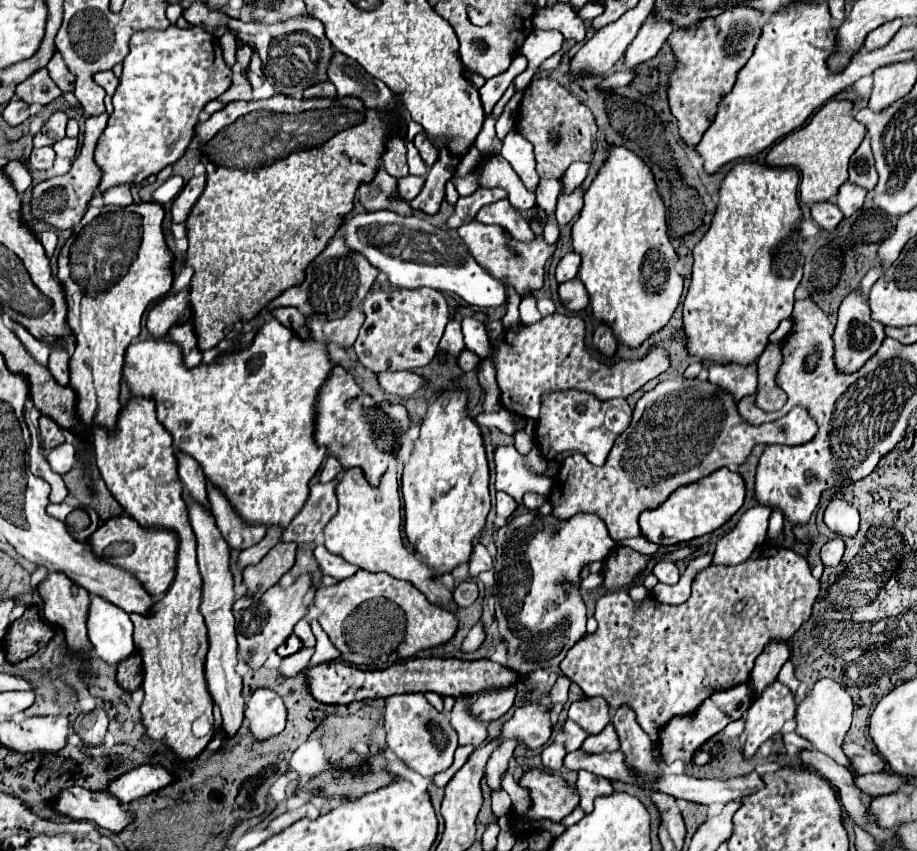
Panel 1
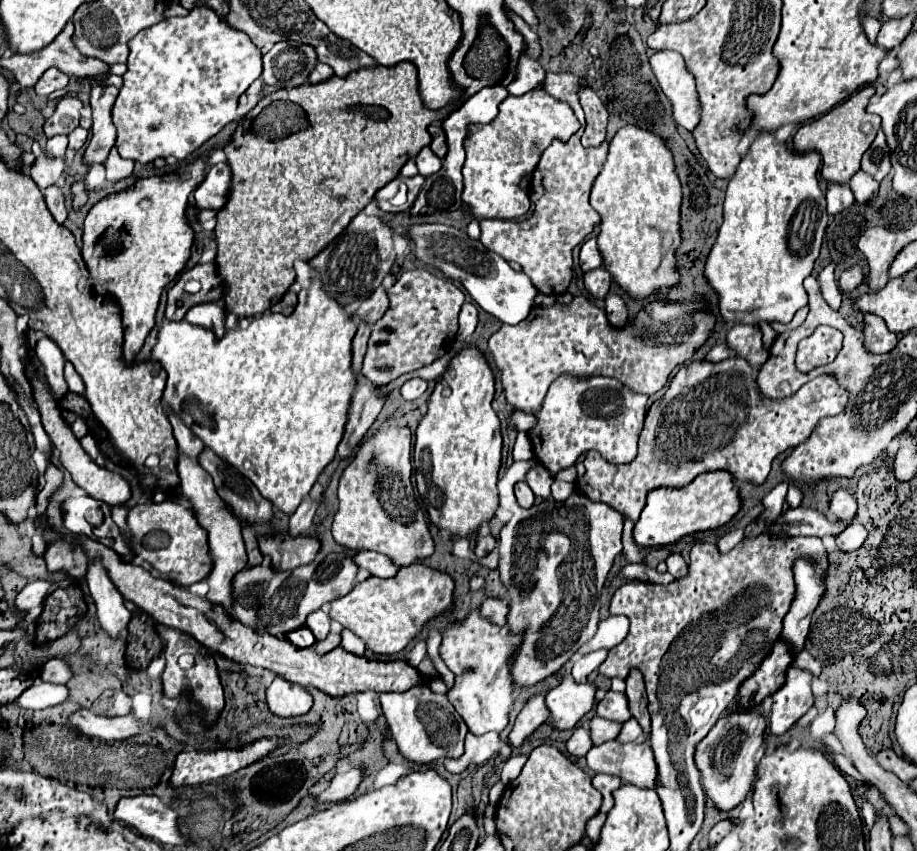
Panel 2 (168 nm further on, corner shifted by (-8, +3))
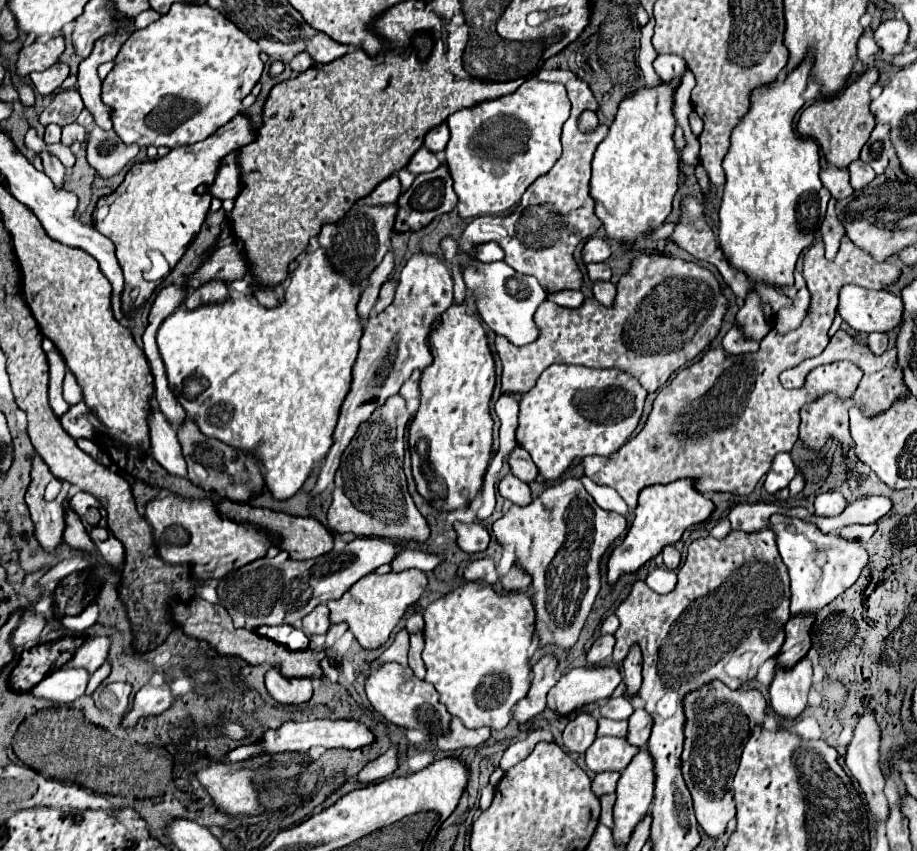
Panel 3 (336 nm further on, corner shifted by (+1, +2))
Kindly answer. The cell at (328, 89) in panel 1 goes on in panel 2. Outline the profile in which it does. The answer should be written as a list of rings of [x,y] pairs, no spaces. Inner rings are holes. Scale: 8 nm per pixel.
[[[317,63],[313,73],[309,73],[309,83],[321,83],[325,79],[331,79],[333,77],[333,69],[325,63]]]

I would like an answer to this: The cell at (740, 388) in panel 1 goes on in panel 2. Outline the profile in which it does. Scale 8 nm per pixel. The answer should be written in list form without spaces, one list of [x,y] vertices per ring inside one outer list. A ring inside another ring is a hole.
[[[735,325],[727,335],[727,345],[735,349],[735,353],[747,359],[751,365],[763,365],[769,353],[763,349],[761,341],[763,333],[759,327],[753,325]]]

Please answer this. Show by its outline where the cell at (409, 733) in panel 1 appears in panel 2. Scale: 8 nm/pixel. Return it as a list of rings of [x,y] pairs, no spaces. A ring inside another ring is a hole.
[[[415,685],[403,693],[381,693],[381,707],[391,727],[393,741],[405,759],[413,763],[431,763],[443,757],[463,755],[467,725],[453,709],[447,695],[437,695],[427,685]]]

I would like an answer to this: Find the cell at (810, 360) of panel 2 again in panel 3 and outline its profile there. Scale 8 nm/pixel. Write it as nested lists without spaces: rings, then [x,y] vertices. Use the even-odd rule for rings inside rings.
[[[848,236],[842,238],[840,250],[834,260],[824,258],[822,242],[810,246],[804,252],[804,278],[812,294],[812,304],[810,304],[810,312],[806,320],[796,330],[788,332],[786,336],[780,336],[776,334],[776,330],[770,330],[768,336],[760,342],[760,350],[754,354],[732,356],[732,354],[726,354],[722,348],[712,348],[702,356],[702,360],[694,362],[688,368],[682,368],[658,392],[654,400],[654,408],[646,420],[646,426],[628,444],[624,444],[612,458],[600,458],[600,456],[582,458],[584,474],[596,484],[614,488],[622,496],[622,500],[628,504],[630,510],[634,510],[638,492],[642,488],[652,486],[652,484],[668,484],[678,478],[694,478],[696,490],[700,490],[702,494],[730,492],[738,496],[748,496],[756,488],[758,480],[770,470],[774,456],[780,452],[788,452],[798,440],[798,424],[800,424],[802,406],[814,402],[816,398],[822,398],[824,394],[834,394],[838,400],[848,400],[852,398],[856,386],[863,377],[863,372],[855,364],[849,361],[838,361],[813,369],[802,388],[786,390],[780,386],[778,374],[798,366],[806,358],[818,356],[828,346],[828,340],[830,340],[828,328],[834,320],[838,294],[842,286],[856,284],[862,288],[880,290],[892,284],[898,276],[900,276],[900,264],[896,258],[882,262],[882,264],[872,262],[872,258],[868,258],[864,250],[854,246]]]

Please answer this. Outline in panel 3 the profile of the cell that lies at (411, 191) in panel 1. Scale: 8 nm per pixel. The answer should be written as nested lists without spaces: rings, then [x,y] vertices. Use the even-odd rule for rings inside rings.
[[[390,176],[384,182],[380,182],[366,198],[358,200],[358,204],[362,206],[386,206],[386,204],[396,204],[398,196],[400,196],[402,188],[400,188],[400,178],[398,176]]]

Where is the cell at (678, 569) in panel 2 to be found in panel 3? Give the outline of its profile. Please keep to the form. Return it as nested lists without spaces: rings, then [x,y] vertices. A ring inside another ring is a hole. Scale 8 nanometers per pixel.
[[[666,546],[662,550],[662,558],[664,558],[666,568],[670,568],[670,570],[676,570],[678,564],[680,564],[680,552],[674,546]]]

